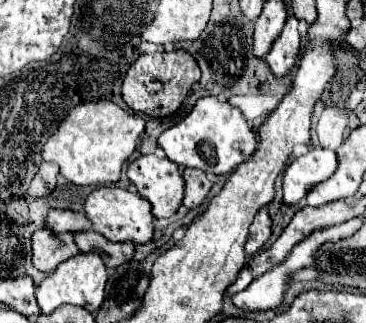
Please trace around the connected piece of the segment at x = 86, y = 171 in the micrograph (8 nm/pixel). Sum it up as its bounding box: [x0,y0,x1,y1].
[43,101,145,185]

